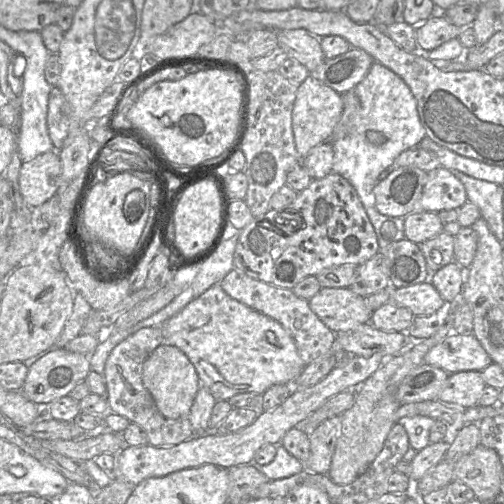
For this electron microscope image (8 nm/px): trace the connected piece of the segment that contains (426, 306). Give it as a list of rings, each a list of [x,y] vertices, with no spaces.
[[[430,282],[392,290],[388,303],[408,308],[414,316],[429,315],[445,309],[446,303]]]

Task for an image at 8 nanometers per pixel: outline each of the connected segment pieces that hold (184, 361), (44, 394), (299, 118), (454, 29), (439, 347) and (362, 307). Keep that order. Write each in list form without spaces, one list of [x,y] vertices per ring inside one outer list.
[[[163,343],[144,361],[142,382],[151,394],[158,411],[167,419],[188,416],[201,386],[198,374],[188,357],[177,347]]]
[[[65,348],[50,349],[28,367],[28,373],[22,386],[22,394],[34,403],[50,404],[68,396],[80,382],[85,382],[91,371],[89,355],[68,351]]]
[[[309,75],[298,87],[292,111],[292,128],[299,158],[315,146],[329,141],[343,111],[342,94]]]
[[[430,17],[422,27],[416,29],[416,38],[422,49],[431,51],[449,40],[457,39],[464,29],[452,24],[446,17]]]
[[[450,334],[428,351],[424,363],[454,374],[462,371],[481,372],[492,360],[473,334]]]
[[[321,288],[308,300],[310,309],[333,332],[345,332],[369,323],[370,311],[365,297],[350,288]]]

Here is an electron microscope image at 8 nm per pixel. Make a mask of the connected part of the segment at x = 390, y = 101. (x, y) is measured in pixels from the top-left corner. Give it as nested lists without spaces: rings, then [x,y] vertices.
[[[374,62],[354,90],[361,103],[359,126],[348,136],[332,142],[334,150],[332,172],[348,180],[356,190],[382,248],[405,239],[405,217],[381,214],[375,205],[373,189],[379,181],[379,175],[390,167],[402,152],[419,146],[427,137],[427,133],[421,124],[417,101],[412,91],[404,80],[389,68]]]

